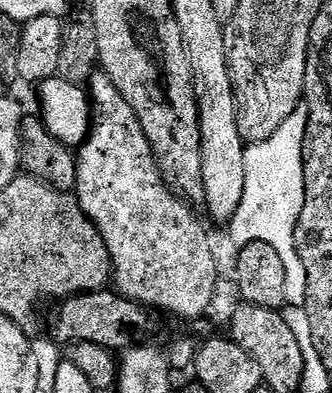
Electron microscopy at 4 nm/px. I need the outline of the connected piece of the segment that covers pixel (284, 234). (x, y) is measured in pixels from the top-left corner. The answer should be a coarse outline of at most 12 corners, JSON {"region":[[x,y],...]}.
{"region":[[299,106],[247,147],[244,198],[228,231],[268,242],[284,262],[284,298],[306,307],[294,235],[304,210]]}

